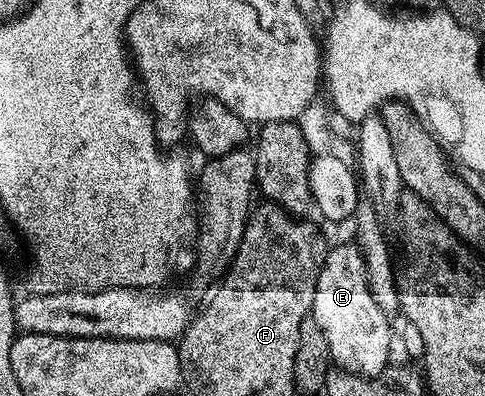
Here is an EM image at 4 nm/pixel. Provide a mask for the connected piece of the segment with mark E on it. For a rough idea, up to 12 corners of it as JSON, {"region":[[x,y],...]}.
{"region":[[329,247],[310,316],[331,363],[365,378],[389,367],[390,318],[364,253]]}

